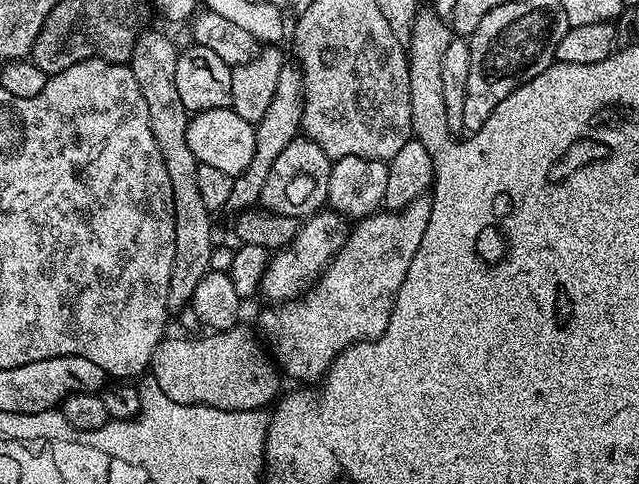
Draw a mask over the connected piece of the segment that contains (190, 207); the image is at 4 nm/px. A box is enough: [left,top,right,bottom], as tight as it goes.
[127,30,214,313]

